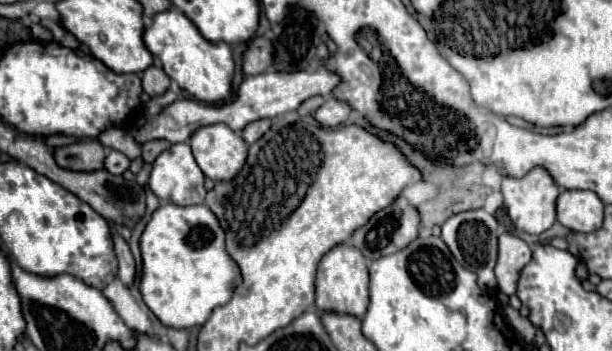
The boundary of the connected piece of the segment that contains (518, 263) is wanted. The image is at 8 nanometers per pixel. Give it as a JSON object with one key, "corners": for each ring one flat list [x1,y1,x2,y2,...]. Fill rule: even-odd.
{"corners":[[505,232,499,236,499,258,495,266,495,276,499,290,507,296,515,294,517,276,521,268,531,260,531,248,517,236]]}

